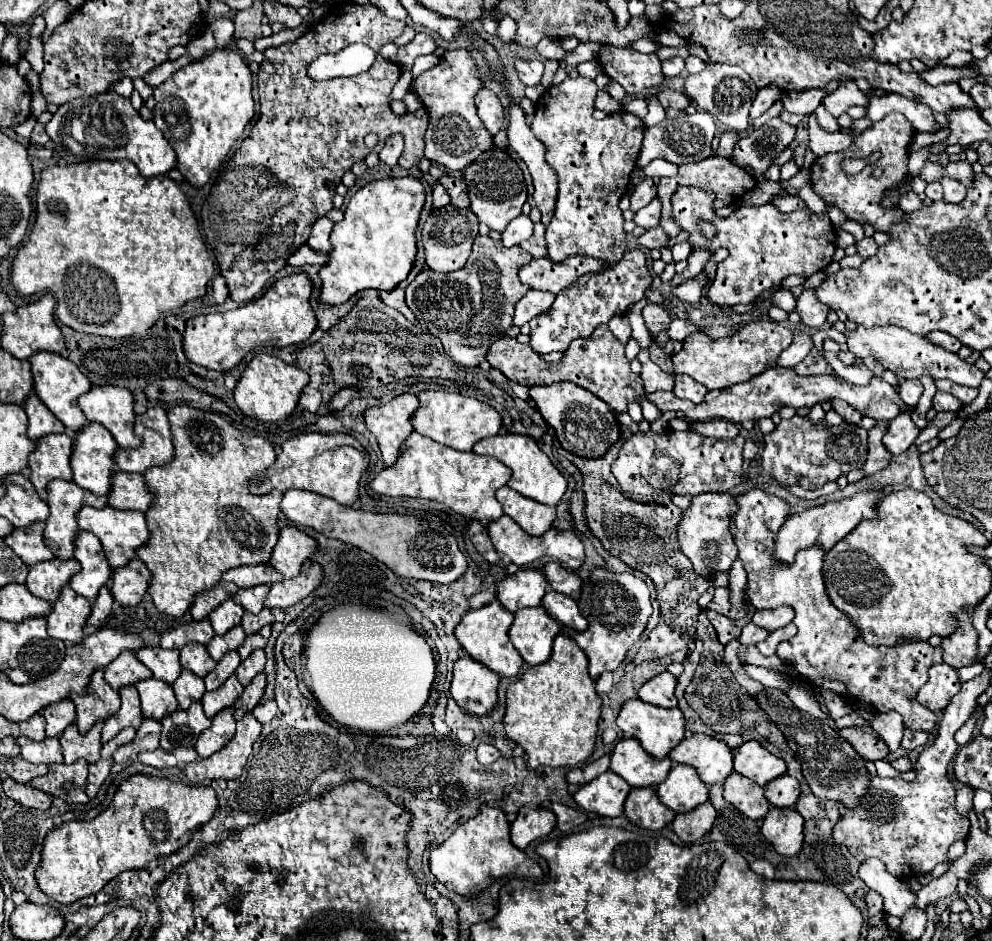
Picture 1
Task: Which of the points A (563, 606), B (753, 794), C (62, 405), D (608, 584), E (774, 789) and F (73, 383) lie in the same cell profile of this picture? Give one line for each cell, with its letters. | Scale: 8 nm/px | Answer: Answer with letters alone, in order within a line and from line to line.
A
B
C F
D
E

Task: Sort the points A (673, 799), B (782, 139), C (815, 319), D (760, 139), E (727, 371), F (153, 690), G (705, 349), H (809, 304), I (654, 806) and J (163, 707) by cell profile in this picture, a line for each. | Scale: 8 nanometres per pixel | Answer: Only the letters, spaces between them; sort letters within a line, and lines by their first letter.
A
B D
C H
E G
F J
I

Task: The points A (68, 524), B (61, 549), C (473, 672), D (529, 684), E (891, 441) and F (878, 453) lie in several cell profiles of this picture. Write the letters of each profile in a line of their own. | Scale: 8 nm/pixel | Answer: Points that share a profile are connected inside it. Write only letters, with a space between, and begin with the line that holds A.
A B
C
D
E
F

